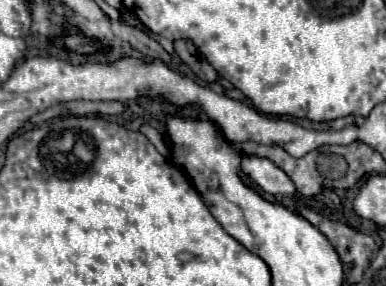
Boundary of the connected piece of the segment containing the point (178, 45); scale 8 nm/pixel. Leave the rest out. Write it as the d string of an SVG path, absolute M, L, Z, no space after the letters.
M176 40L174 42L174 48L176 48L176 54L180 56L180 60L184 64L188 64L192 68L192 72L204 80L204 82L218 82L218 74L216 70L206 62L206 58L196 50L196 46L190 42L190 40Z

